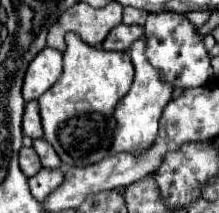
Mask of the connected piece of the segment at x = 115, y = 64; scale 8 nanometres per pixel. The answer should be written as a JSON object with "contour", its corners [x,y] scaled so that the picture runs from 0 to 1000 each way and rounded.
{"contour":[[[329,150],[301,160],[301,207],[311,207],[311,225],[292,244],[292,338],[265,366],[265,385],[210,441],[192,441],[192,460],[174,469],[183,545],[192,545],[192,592],[201,592],[201,648],[237,676],[237,695],[274,732],[283,770],[402,779],[402,770],[457,761],[493,714],[521,582],[530,582],[511,554],[511,516],[521,516],[530,479],[557,451],[575,451],[575,432],[594,423],[603,376],[612,376],[612,310],[594,291],[584,244],[484,244],[466,225],[374,197]]]}

